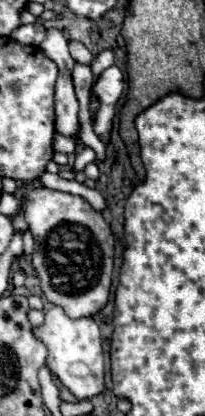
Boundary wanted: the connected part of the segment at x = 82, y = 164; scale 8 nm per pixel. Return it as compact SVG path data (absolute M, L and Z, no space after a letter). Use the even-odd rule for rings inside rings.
M85 147L80 153L77 154L75 163L74 163L74 170L75 172L84 171L85 167L95 161L96 155L93 150L89 147Z

